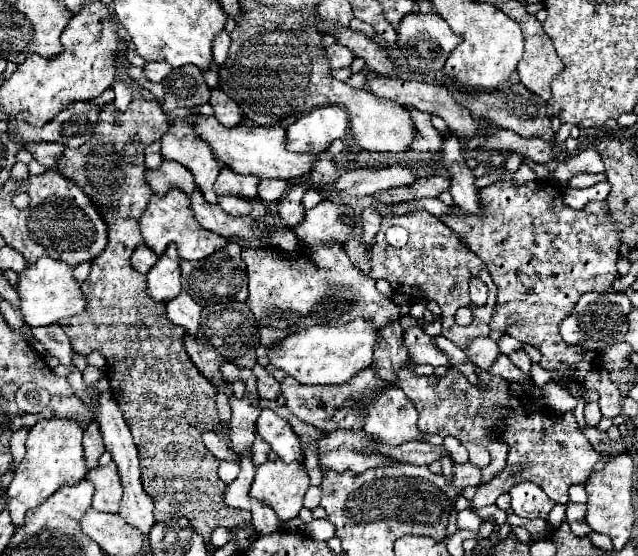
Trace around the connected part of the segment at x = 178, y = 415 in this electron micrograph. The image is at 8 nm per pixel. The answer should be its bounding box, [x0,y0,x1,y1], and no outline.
[59,98,251,540]

